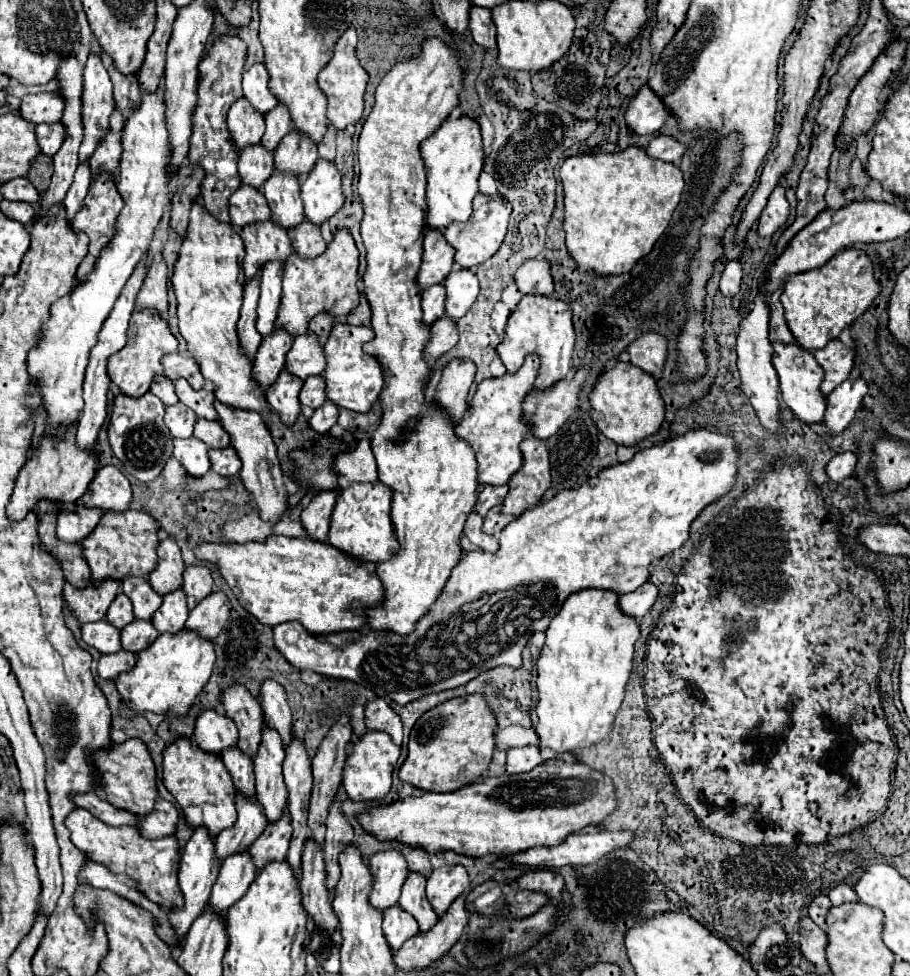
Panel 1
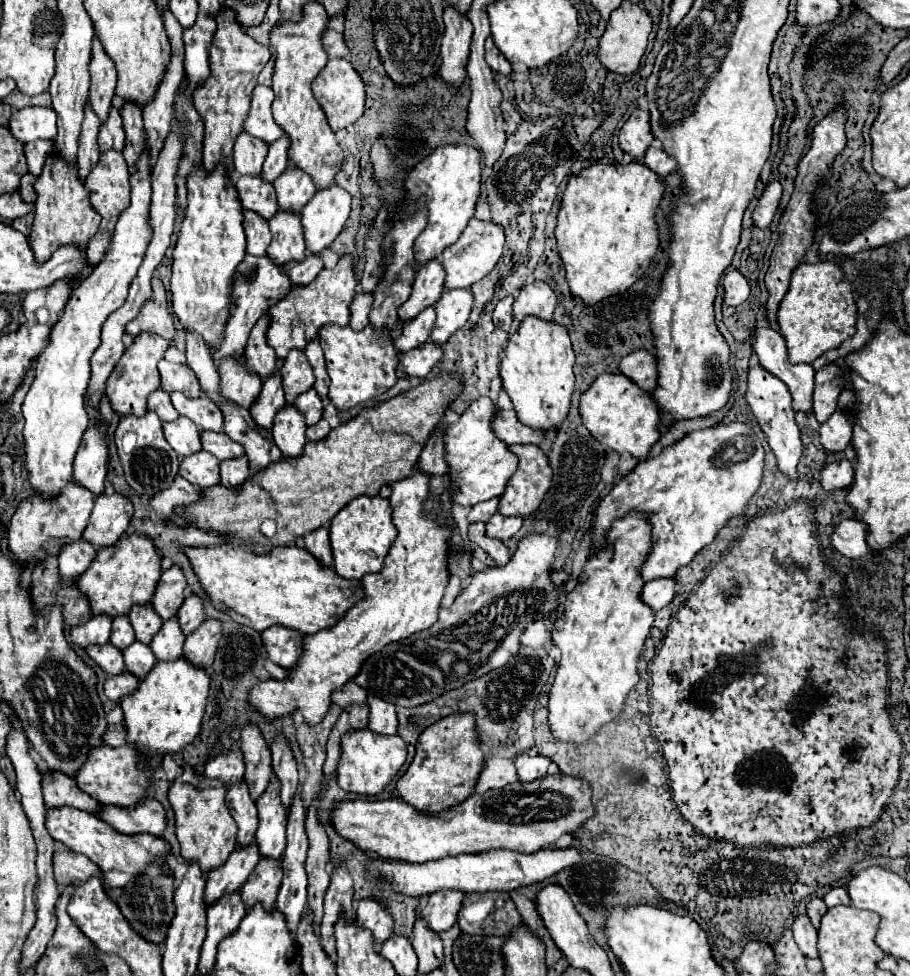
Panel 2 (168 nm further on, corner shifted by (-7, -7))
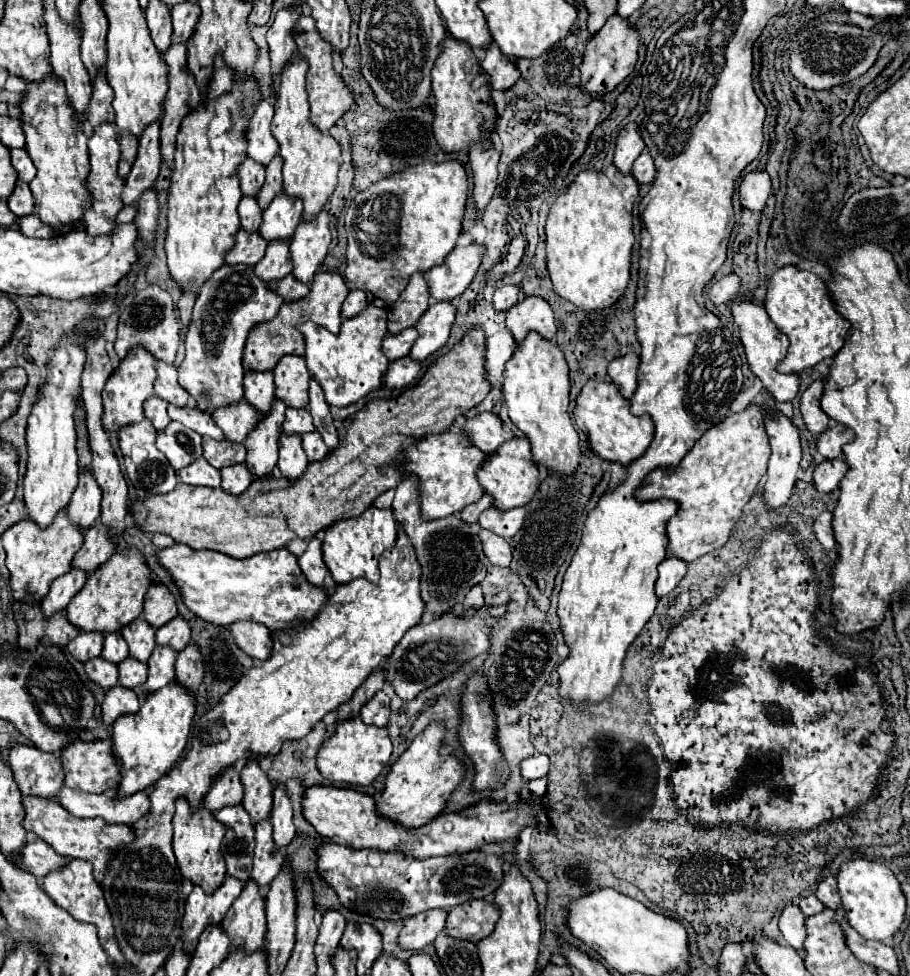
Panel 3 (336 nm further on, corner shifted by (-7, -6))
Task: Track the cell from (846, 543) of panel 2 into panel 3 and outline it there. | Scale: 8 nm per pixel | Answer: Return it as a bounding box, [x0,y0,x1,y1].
[813,511,837,551]

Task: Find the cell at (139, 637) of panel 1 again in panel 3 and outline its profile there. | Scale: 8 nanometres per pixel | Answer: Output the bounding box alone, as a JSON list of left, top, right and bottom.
[119,659,147,689]

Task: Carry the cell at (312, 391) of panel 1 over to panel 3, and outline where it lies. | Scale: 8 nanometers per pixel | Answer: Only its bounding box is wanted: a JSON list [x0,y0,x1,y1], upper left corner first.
[283,407,315,435]

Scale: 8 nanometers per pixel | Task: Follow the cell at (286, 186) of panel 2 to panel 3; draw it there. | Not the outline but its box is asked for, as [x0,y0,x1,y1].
[259,191,303,241]

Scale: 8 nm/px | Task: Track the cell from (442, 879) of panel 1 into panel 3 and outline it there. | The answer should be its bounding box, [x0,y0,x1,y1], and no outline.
[399,909,447,951]

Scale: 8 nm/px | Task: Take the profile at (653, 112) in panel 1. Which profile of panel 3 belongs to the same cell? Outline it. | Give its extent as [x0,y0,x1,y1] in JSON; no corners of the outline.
[545,123,645,311]

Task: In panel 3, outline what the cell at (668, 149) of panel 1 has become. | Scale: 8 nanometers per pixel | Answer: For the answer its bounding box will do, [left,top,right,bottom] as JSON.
[633,149,657,183]

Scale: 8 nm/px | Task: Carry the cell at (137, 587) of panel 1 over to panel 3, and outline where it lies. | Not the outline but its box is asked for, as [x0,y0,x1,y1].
[121,617,155,663]

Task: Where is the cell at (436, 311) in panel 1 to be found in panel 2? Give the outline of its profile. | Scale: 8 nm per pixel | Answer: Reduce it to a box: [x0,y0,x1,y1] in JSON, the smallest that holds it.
[395,308,435,354]

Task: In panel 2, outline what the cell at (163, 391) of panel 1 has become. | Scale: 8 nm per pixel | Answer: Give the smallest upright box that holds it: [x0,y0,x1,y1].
[147,390,179,422]

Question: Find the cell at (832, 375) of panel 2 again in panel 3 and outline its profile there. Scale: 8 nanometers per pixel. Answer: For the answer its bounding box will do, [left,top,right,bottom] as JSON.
[801,379,829,435]

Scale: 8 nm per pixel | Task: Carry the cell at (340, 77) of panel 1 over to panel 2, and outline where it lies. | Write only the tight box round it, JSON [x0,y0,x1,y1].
[313,28,365,132]

